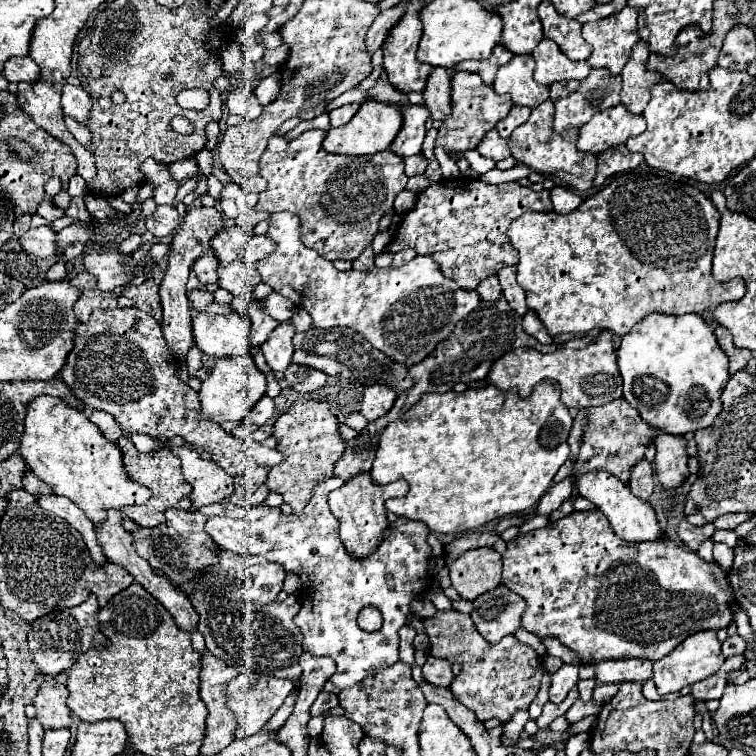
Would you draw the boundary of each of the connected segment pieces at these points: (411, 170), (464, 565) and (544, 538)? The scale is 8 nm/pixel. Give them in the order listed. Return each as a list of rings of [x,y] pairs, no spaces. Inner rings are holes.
[[[415,155],[415,157],[405,157],[405,173],[409,177],[415,177],[415,175],[423,175],[425,169],[427,169],[429,161],[423,157],[423,155]]]
[[[493,547],[471,549],[449,565],[455,591],[473,601],[501,583],[501,555]]]
[[[599,509],[575,511],[543,529],[521,533],[507,541],[503,585],[519,593],[527,603],[521,627],[537,637],[559,639],[561,645],[577,653],[583,665],[625,657],[659,661],[689,635],[727,627],[733,617],[727,603],[733,597],[731,585],[717,563],[705,563],[695,551],[677,545],[673,539],[627,545],[615,535]]]

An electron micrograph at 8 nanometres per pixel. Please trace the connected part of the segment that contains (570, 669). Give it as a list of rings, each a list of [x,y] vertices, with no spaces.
[[[563,665],[557,673],[551,675],[551,685],[549,685],[549,701],[553,703],[561,703],[569,689],[575,687],[579,681],[579,675],[577,675],[577,667],[575,665]]]

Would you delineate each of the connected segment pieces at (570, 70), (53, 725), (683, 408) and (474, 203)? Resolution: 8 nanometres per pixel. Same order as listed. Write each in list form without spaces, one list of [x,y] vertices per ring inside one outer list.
[[[541,39],[541,43],[533,51],[535,67],[535,81],[541,85],[553,85],[557,81],[569,79],[585,79],[591,71],[587,61],[571,61],[567,59],[557,43],[551,39]]]
[[[45,675],[33,705],[37,709],[37,719],[41,721],[43,729],[61,729],[71,727],[71,711],[65,705],[69,691],[65,685],[59,685],[51,675]]]
[[[651,313],[639,321],[631,333],[621,337],[617,349],[617,365],[623,377],[623,397],[635,407],[641,419],[669,435],[687,435],[713,425],[721,413],[721,393],[729,381],[729,359],[717,345],[711,327],[699,315],[667,317],[663,313]]]
[[[443,179],[417,195],[413,211],[407,211],[389,243],[387,253],[415,249],[417,255],[433,255],[441,273],[465,291],[497,275],[505,265],[517,265],[515,249],[507,241],[509,225],[525,211],[553,211],[549,191],[533,191],[521,183],[489,185],[479,179]]]

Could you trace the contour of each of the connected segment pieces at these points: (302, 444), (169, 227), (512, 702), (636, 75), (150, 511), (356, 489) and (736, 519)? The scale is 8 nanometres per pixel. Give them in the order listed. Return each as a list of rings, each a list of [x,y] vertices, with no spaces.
[[[299,401],[277,419],[273,427],[273,437],[281,441],[277,449],[283,449],[287,453],[287,461],[269,471],[265,485],[269,485],[271,491],[281,493],[285,497],[285,503],[289,503],[295,513],[301,513],[303,507],[309,503],[315,485],[331,477],[335,461],[343,455],[345,441],[339,435],[339,421],[335,415],[331,415],[329,403]]]
[[[159,205],[153,215],[145,217],[145,227],[147,231],[153,233],[153,237],[161,239],[171,235],[179,225],[179,215],[173,205]]]
[[[455,609],[437,611],[433,617],[423,619],[423,627],[429,637],[429,655],[451,663],[463,663],[461,675],[451,683],[451,693],[471,709],[479,721],[497,719],[507,723],[517,709],[527,709],[537,697],[543,677],[543,661],[529,645],[519,643],[513,635],[497,645],[489,645],[475,629],[471,617]]]
[[[639,41],[631,51],[629,63],[621,71],[621,77],[623,77],[621,103],[627,109],[631,109],[631,113],[637,113],[637,115],[641,115],[649,103],[651,85],[663,79],[659,73],[651,73],[645,69],[647,57],[649,57],[649,49],[647,45],[643,45],[643,41]]]
[[[127,439],[117,441],[117,445],[123,453],[123,465],[127,469],[127,475],[137,483],[147,485],[153,491],[153,497],[145,505],[127,507],[127,509],[123,509],[123,513],[141,527],[161,525],[165,521],[165,511],[175,507],[183,497],[191,495],[191,485],[183,479],[183,473],[181,473],[181,459],[177,455],[173,455],[171,451],[167,451],[167,449],[161,449],[161,451],[155,451],[155,453],[139,453],[131,445],[131,441],[127,441]]]
[[[359,473],[359,477],[353,477],[349,483],[345,483],[341,489],[333,491],[329,495],[329,507],[333,511],[333,515],[339,519],[341,523],[341,541],[345,545],[345,549],[357,557],[363,559],[371,553],[377,551],[379,543],[385,537],[385,531],[389,527],[387,521],[387,509],[385,509],[385,501],[391,497],[401,497],[407,491],[407,483],[389,483],[389,485],[375,485],[371,481],[369,473]]]
[[[739,513],[739,515],[725,515],[725,517],[717,519],[713,525],[715,525],[717,529],[735,529],[739,523],[747,521],[749,517],[751,517],[751,515],[747,515],[747,513]]]

